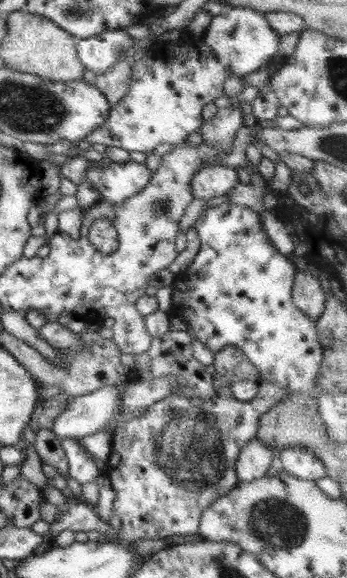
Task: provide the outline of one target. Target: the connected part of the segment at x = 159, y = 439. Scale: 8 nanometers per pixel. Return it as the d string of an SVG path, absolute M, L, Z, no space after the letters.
M259 382L259 390L257 396L250 401L240 401L232 396L218 395L211 400L205 400L202 398L186 397L182 395L172 394L160 401L157 401L153 405L150 405L144 413L141 413L139 417L128 419L128 421L122 421L120 425L116 425L112 433L111 439L111 451L108 460L106 461L106 476L110 479L112 489L115 491L115 500L113 501L113 514L120 517L122 521L122 527L118 530L119 537L122 541L128 543L134 543L138 539L151 539L158 540L160 538L169 537L173 535L195 535L199 531L199 521L202 517L203 511L212 505L215 501L218 501L224 494L235 489L238 485L238 477L235 473L235 465L237 462L238 454L240 451L252 440L257 437L257 430L259 429L259 421L262 415L270 408L274 407L281 399L284 399L290 391L286 388L281 388L272 382Z

